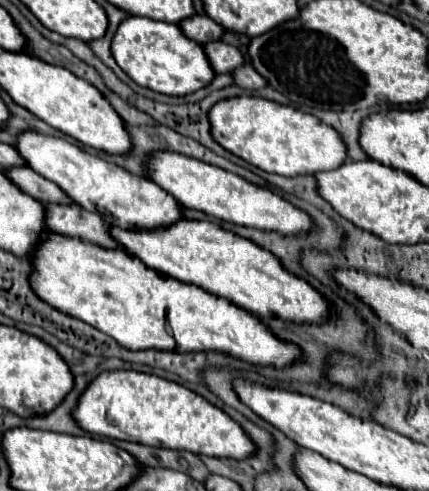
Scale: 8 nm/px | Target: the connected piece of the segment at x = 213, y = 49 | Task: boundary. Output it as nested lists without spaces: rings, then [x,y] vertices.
[[[213,41],[203,45],[203,51],[209,59],[209,65],[213,71],[217,73],[231,73],[235,67],[243,65],[243,55],[239,53],[239,49],[235,49],[233,45],[227,45],[223,41]]]

